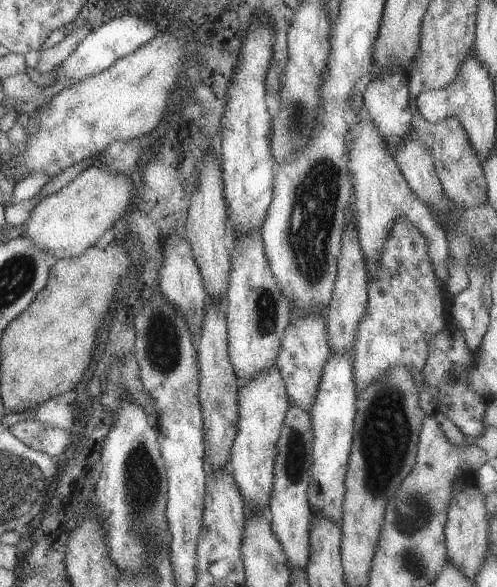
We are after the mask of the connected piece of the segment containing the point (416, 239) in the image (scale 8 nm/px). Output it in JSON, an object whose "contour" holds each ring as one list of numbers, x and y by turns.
{"contour":[[396,218,380,249,380,258,369,275,366,289,367,307,363,317,359,320,354,337,351,361,356,394,396,367,404,367,409,370,417,391,419,391,419,386,424,382,422,367,428,356,428,341,448,323,447,304,443,303,441,291,441,284,436,280,431,267,427,242,423,234,406,219]]}

